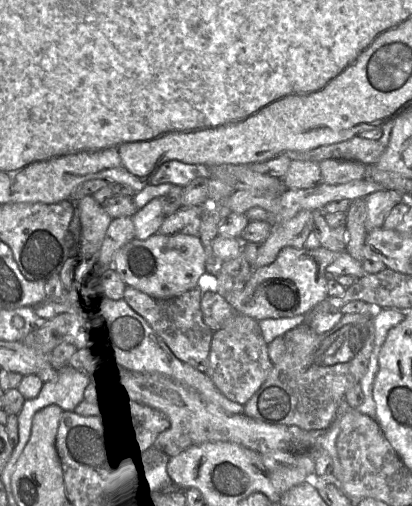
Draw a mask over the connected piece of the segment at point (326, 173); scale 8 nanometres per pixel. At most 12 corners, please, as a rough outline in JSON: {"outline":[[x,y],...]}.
{"outline":[[327,159],[321,183],[345,184],[366,176],[360,161]]}

